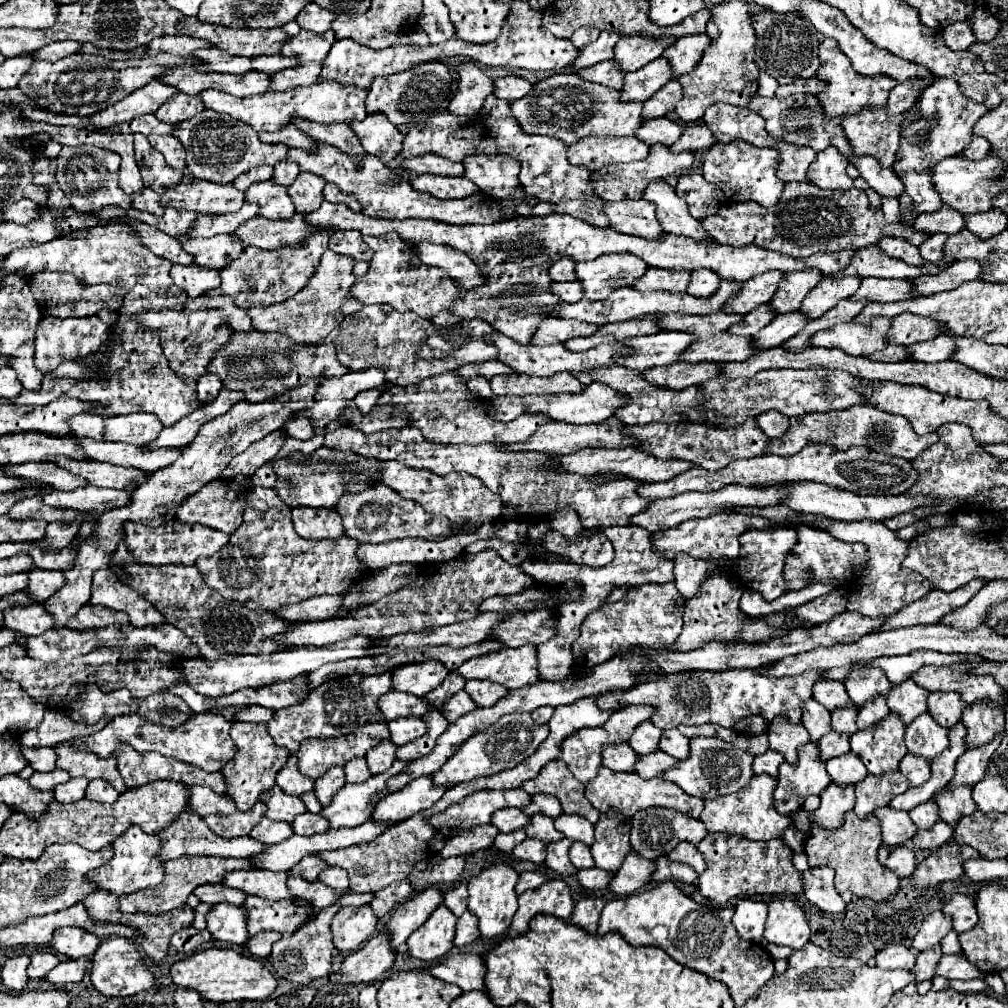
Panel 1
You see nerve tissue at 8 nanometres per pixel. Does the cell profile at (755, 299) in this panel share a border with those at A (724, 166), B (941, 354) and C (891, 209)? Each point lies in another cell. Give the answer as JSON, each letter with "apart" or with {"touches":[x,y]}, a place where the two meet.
{"A":"apart","B":"apart","C":"apart"}

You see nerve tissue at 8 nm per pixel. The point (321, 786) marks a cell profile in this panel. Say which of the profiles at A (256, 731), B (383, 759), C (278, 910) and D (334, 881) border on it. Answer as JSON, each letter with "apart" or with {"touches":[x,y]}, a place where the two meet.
{"A":"apart","B":"apart","C":"apart","D":"apart"}

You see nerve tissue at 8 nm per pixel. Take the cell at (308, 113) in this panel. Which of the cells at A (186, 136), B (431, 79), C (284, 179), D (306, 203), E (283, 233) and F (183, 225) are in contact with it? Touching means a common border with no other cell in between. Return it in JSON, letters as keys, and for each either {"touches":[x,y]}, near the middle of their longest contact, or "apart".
{"A":{"touches":[240,121]},"B":{"touches":[365,102]},"C":"apart","D":"apart","E":"apart","F":"apart"}

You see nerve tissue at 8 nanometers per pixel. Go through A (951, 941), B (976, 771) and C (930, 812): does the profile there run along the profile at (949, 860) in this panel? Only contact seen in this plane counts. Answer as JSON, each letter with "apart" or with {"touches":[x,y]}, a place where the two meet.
{"A":"apart","B":"apart","C":"apart"}

